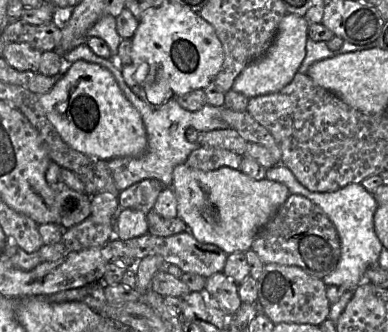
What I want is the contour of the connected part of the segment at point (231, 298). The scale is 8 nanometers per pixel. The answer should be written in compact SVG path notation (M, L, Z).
M223 272L206 278L206 294L225 315L234 315L242 304L238 295L238 285Z

